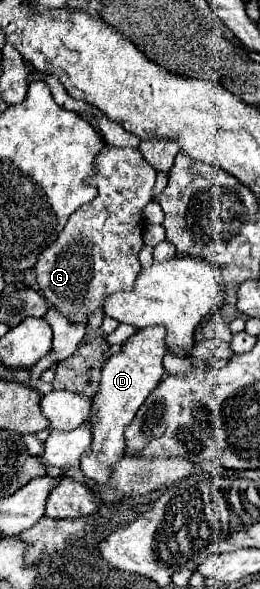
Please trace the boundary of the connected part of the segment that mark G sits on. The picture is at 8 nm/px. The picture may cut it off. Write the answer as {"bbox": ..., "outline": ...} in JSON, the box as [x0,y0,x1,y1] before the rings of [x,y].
{"bbox":[35,145,155,321],"outline":[[[105,145],[95,159],[95,173],[87,177],[87,183],[99,189],[97,197],[69,215],[57,241],[39,255],[39,261],[35,265],[41,295],[49,305],[57,307],[71,321],[87,321],[89,315],[103,309],[107,295],[133,287],[133,281],[139,273],[137,253],[143,247],[143,209],[151,201],[155,169],[147,165],[137,149],[119,149]]]}

